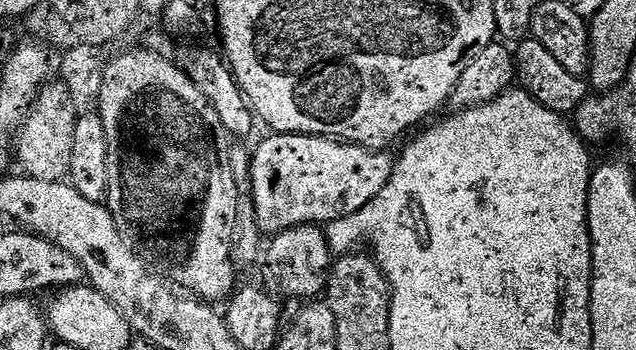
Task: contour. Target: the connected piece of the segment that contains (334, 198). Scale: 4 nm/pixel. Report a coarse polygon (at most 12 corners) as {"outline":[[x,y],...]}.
{"outline":[[271,133],[250,162],[266,236],[350,217],[386,152]]}

